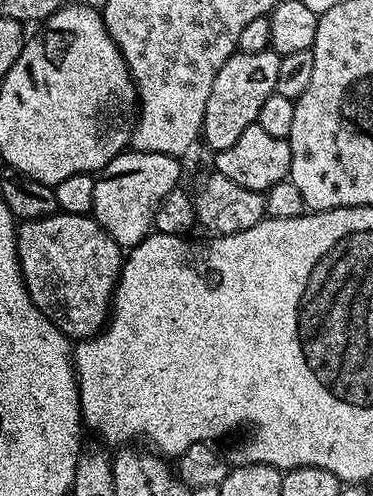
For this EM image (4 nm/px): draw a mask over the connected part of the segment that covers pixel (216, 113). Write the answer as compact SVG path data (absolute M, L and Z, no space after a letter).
M268 49L261 53L245 53L236 50L229 61L225 61L221 69L217 69L213 93L209 93L209 101L205 105L201 136L202 142L207 142L212 152L229 149L229 145L235 144L237 137L241 137L241 133L245 133L245 129L249 129L249 125L257 121L257 113L261 113L265 97L275 94L279 66L281 56L276 51Z

